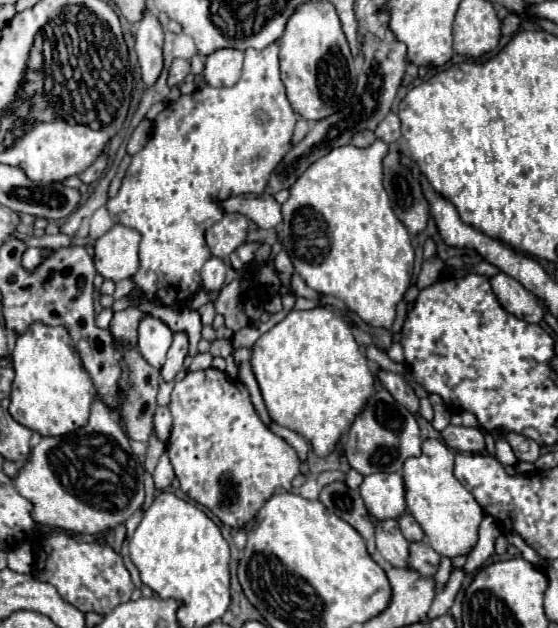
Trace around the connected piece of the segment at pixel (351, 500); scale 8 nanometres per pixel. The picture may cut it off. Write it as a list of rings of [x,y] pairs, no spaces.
[[[343,481],[325,485],[319,493],[319,501],[343,521],[347,521],[365,539],[369,553],[375,553],[375,525],[373,517],[365,509],[365,503],[357,489],[349,489]]]

